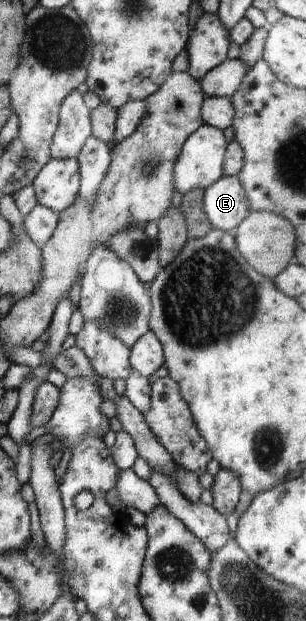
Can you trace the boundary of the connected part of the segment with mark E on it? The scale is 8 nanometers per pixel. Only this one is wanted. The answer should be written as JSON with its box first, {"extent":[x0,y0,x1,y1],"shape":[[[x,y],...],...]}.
{"extent":[204,175,250,232],"shape":[[[227,175],[204,189],[204,211],[215,228],[234,232],[250,214],[245,186],[237,175]]]}

